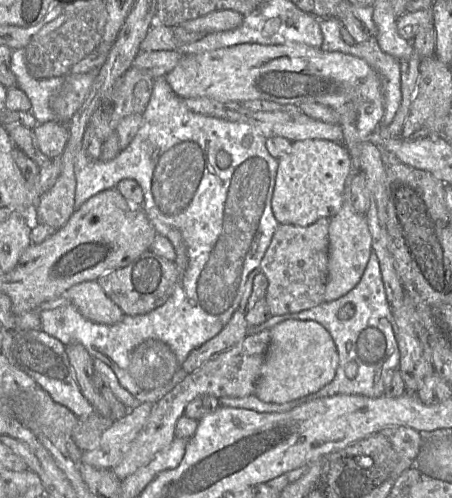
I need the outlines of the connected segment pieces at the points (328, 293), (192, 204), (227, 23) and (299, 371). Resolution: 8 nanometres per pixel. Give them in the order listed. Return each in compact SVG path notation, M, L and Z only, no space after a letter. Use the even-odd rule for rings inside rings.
M353 170L346 179L345 202L342 208L330 219L328 281L324 294L327 302L344 296L359 283L373 252L366 216L357 213L352 205L351 181L354 174L356 171Z
M165 76L156 78L154 80L153 91L149 102L145 112L143 113L143 122L137 134L125 149L121 150L119 154L110 161L92 159L85 153L84 149L81 149L76 154L74 160L74 170L77 182L75 192L75 210L79 209L95 194L106 189L115 188L122 179L136 180L142 187L144 193L142 208L149 221L159 234L169 239L175 249L176 258L174 263L178 270L178 280L174 293L163 305L155 308L151 312L135 316L124 315L120 322L113 325L100 324L85 318L78 311L75 305L70 302L55 309L41 310L41 329L50 336L60 340L65 346L73 343L82 344L90 356L103 361L112 369L121 386L132 394L140 403L148 402L155 404L161 400L188 374L183 368L183 363L190 352L215 337L231 319L233 312L240 307L249 274L254 269L260 268L261 261L271 243L273 234L280 225L273 214L271 205L277 169L278 160L269 154L266 148L266 137L260 132L260 130L248 123L231 122L193 112L185 105L183 99L175 94L166 81ZM247 134L252 135L251 145L244 144L244 136Z
M220 10L211 12L196 19L187 20L179 25L191 32L213 32L227 31L237 28L243 21L243 15L233 10Z
M287 319L270 329L270 343L254 394L269 403L286 403L317 392L335 377L339 363L336 344L319 322Z

